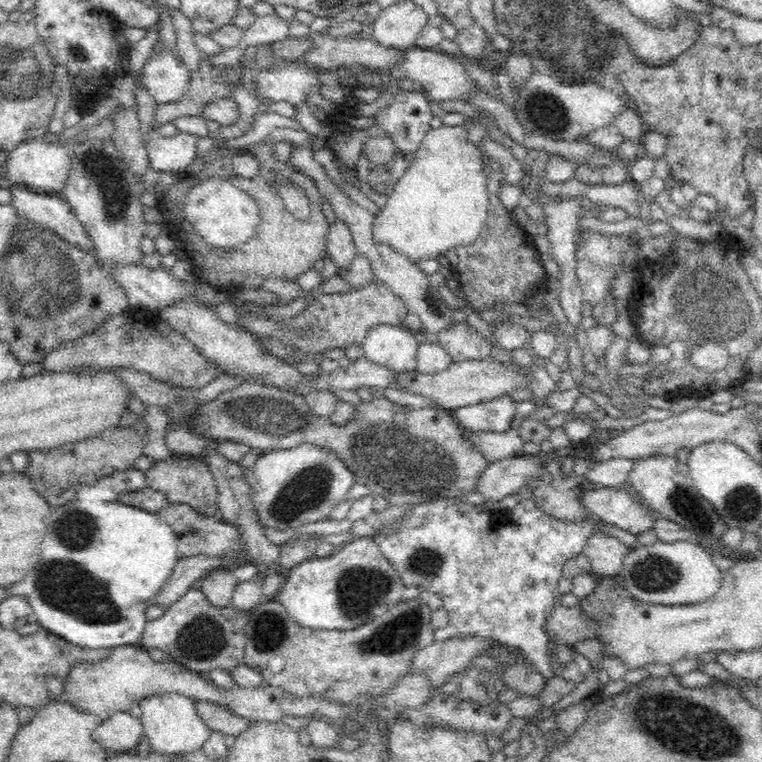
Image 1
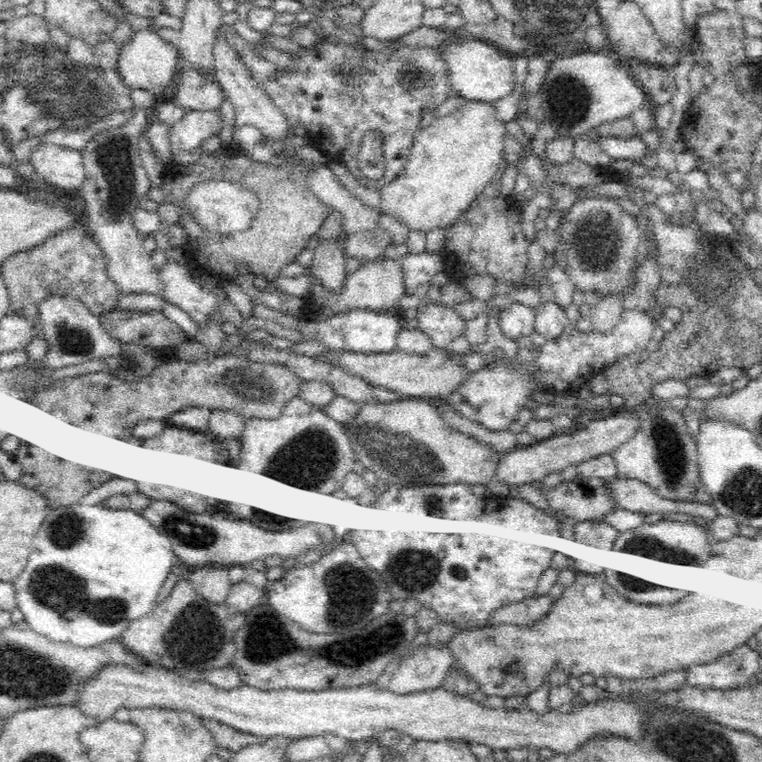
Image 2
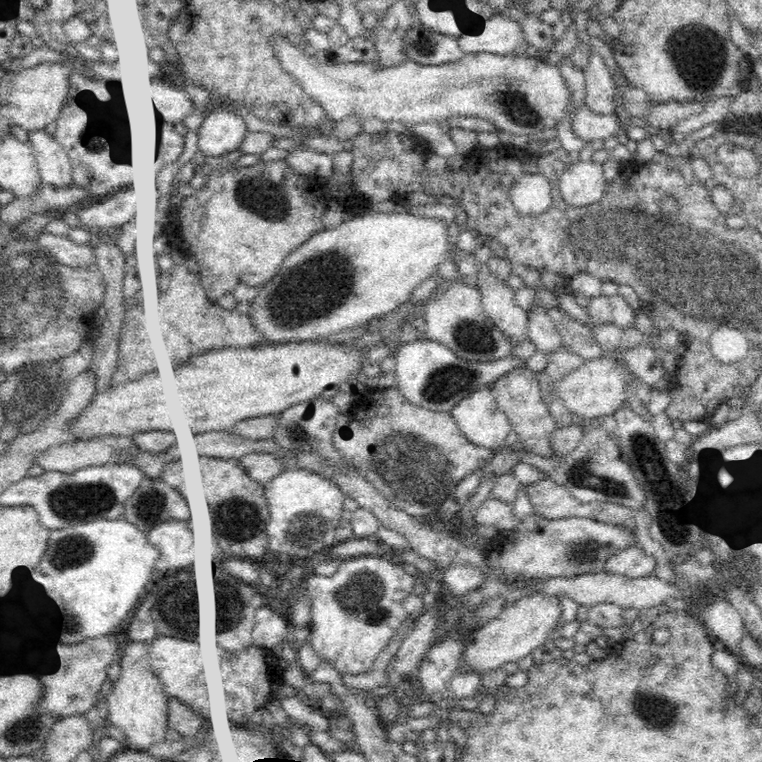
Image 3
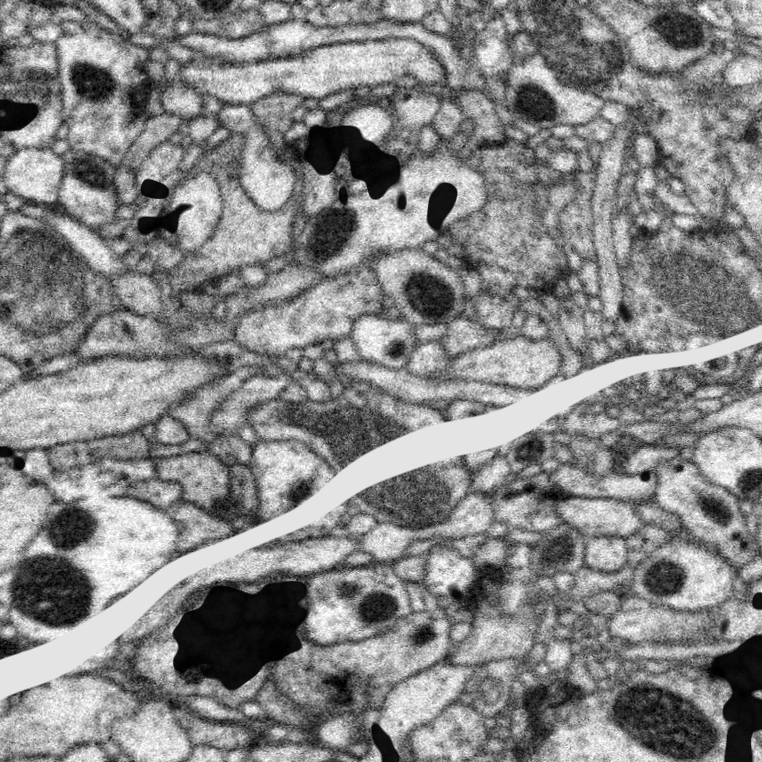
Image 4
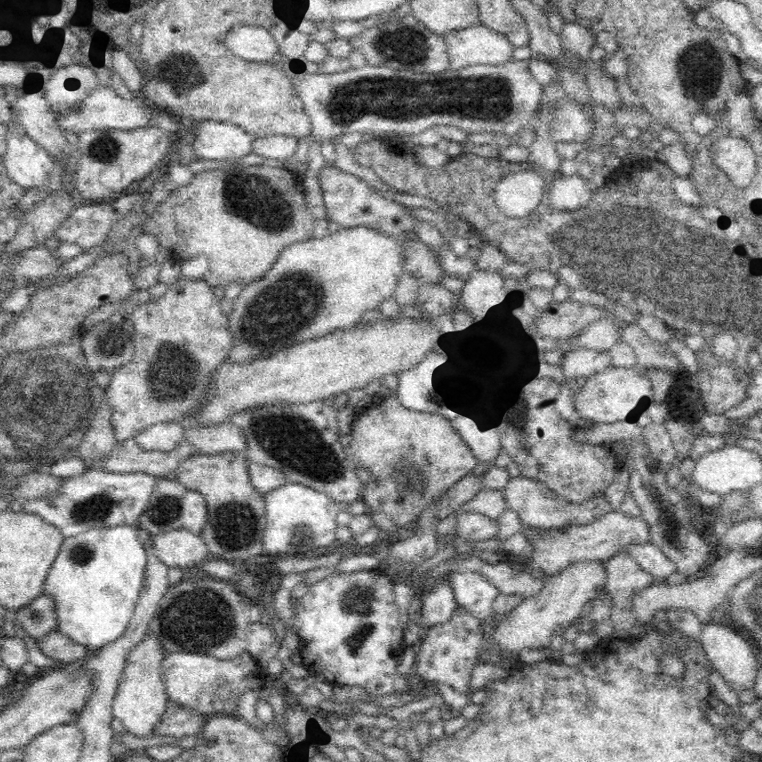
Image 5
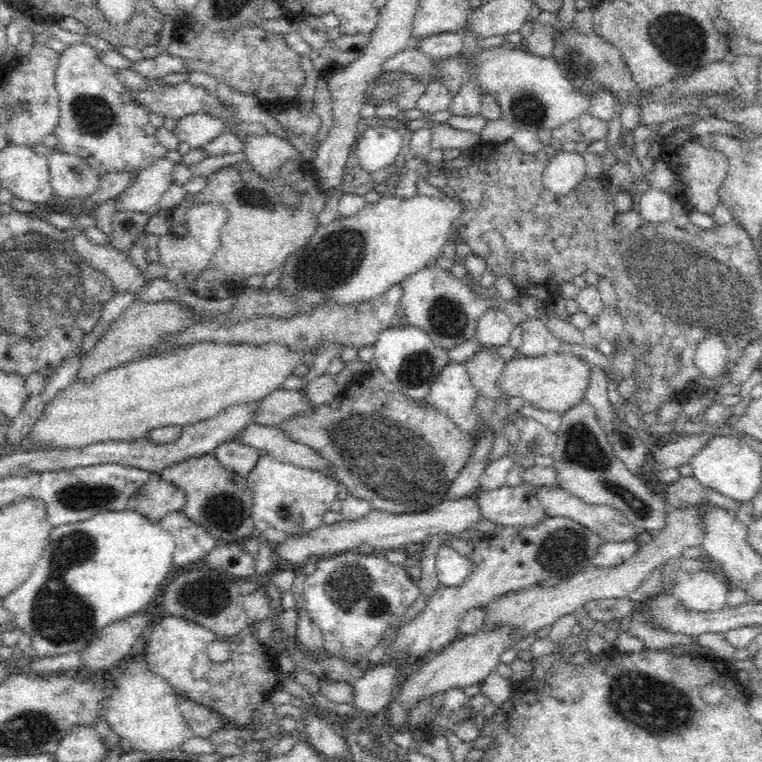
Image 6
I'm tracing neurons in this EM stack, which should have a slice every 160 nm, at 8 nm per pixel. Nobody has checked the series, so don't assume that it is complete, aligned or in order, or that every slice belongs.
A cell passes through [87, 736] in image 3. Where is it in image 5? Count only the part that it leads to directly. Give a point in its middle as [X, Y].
[53, 754]

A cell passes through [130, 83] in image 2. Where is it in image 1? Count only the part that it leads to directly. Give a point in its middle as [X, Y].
[165, 76]

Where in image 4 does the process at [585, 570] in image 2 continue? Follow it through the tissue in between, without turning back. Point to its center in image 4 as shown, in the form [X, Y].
[608, 555]

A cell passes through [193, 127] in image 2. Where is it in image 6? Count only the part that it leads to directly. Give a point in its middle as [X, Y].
[143, 195]

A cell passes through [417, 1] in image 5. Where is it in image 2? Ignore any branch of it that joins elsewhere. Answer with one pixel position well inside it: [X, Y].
[395, 15]

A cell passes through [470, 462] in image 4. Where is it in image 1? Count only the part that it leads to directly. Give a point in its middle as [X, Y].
[496, 415]

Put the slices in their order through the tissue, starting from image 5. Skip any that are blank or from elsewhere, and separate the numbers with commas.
5, 3, 6, 4, 1, 2

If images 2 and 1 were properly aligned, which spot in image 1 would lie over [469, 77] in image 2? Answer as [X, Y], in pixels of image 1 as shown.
[457, 87]

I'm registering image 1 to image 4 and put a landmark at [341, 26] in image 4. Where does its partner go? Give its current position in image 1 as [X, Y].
[345, 48]

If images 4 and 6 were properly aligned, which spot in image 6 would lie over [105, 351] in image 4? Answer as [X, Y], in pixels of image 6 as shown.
[107, 349]

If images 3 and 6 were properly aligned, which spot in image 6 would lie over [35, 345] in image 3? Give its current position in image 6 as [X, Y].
[42, 340]

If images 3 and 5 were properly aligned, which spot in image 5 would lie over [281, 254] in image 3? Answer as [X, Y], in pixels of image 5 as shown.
[275, 255]

